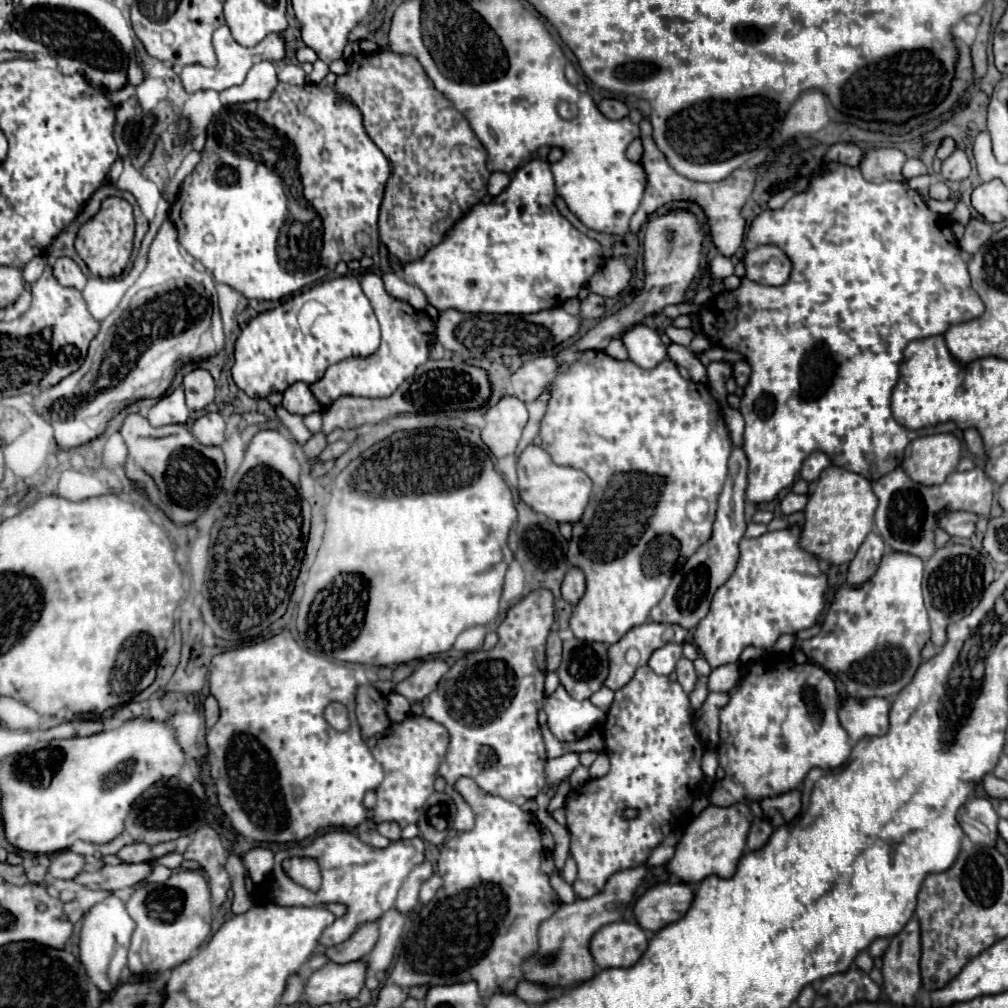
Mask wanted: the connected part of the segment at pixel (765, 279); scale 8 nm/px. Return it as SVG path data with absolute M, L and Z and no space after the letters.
M762 245L746 253L746 277L760 285L784 285L790 271L788 255L776 245Z

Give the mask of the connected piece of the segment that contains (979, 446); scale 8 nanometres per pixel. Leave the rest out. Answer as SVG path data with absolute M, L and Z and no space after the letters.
M966 429L966 431L964 431L964 441L966 441L970 453L974 453L976 457L980 457L980 459L986 461L984 443L982 443L982 437L980 437L980 433L978 433L976 429Z

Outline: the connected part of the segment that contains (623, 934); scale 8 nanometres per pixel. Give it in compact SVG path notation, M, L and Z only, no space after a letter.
M616 921L594 935L590 949L602 969L632 967L648 949L648 935L638 923Z

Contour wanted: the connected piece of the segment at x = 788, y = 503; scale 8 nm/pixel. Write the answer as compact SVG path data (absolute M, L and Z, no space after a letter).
M788 493L784 499L782 499L782 513L784 515L790 515L790 513L796 513L796 511L802 511L808 503L808 495L796 495L796 493Z

